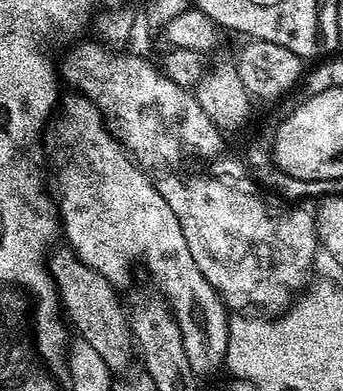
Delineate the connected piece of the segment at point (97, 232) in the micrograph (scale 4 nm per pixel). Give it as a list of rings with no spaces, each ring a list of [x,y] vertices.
[[[84,95],[69,97],[60,102],[59,112],[53,125],[53,138],[49,145],[57,149],[53,153],[51,169],[57,172],[57,193],[59,198],[59,217],[63,222],[63,237],[66,237],[68,248],[76,253],[77,258],[97,269],[115,287],[129,277],[133,269],[133,261],[145,265],[147,272],[153,276],[160,292],[169,302],[173,317],[179,323],[179,331],[183,334],[183,347],[187,351],[187,359],[193,372],[198,375],[213,373],[225,365],[227,343],[229,342],[230,314],[221,297],[207,283],[203,271],[195,267],[195,259],[191,259],[191,251],[187,248],[187,239],[183,239],[183,227],[179,227],[179,219],[175,219],[175,211],[167,207],[167,199],[159,195],[152,179],[144,169],[129,155],[124,145],[111,132],[110,126],[101,115],[96,102]]]

